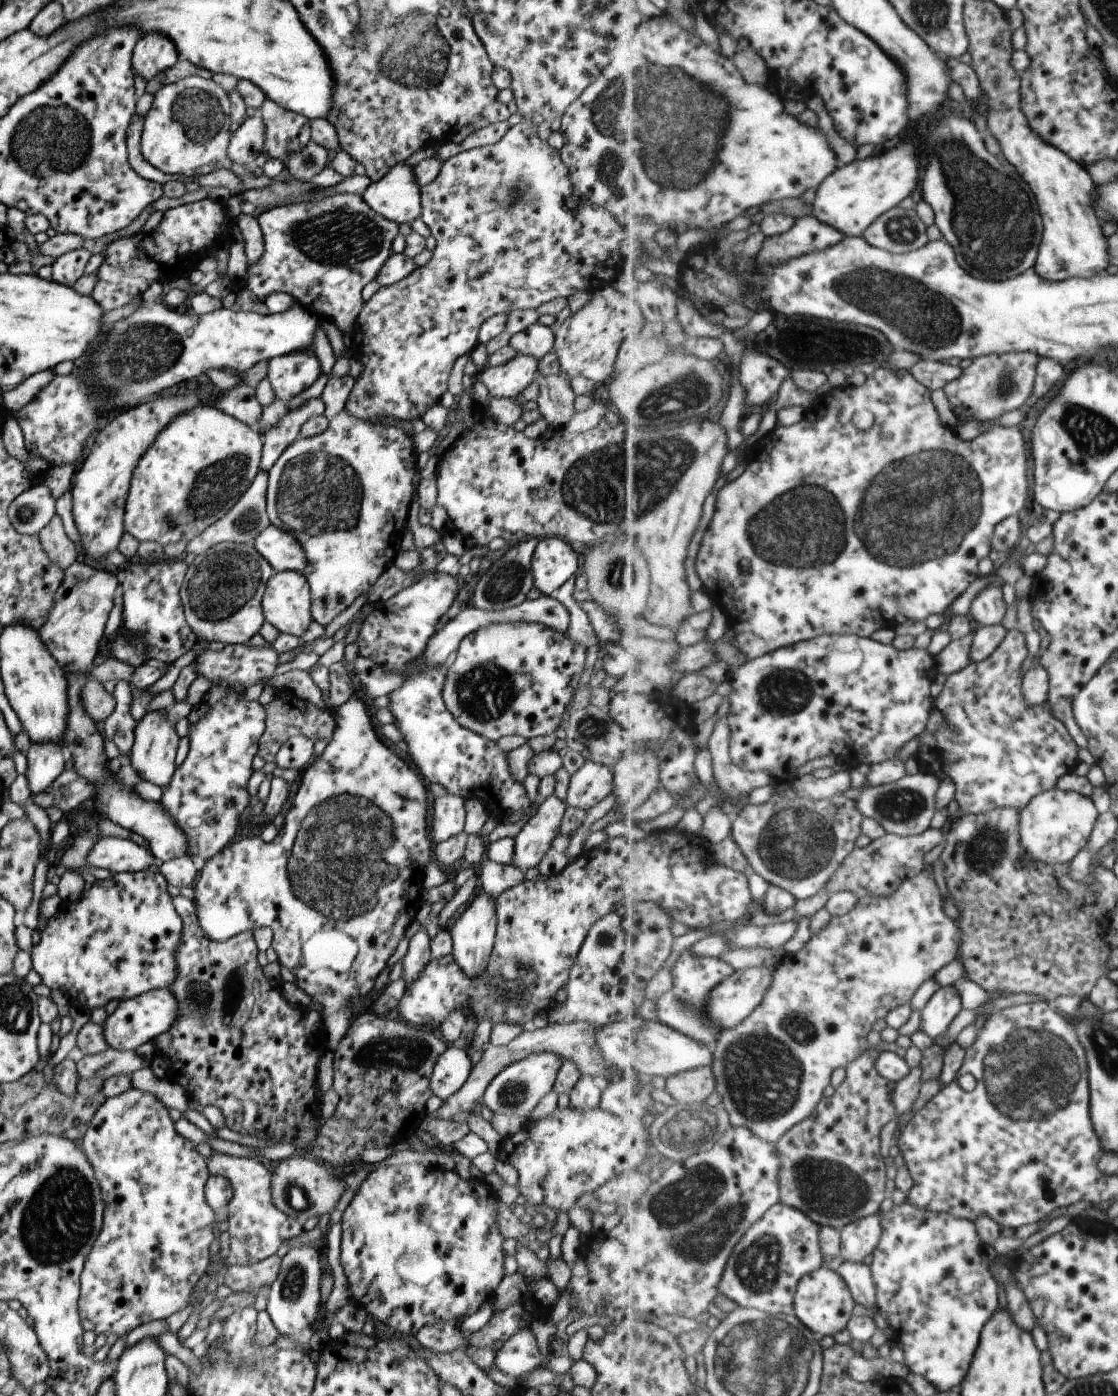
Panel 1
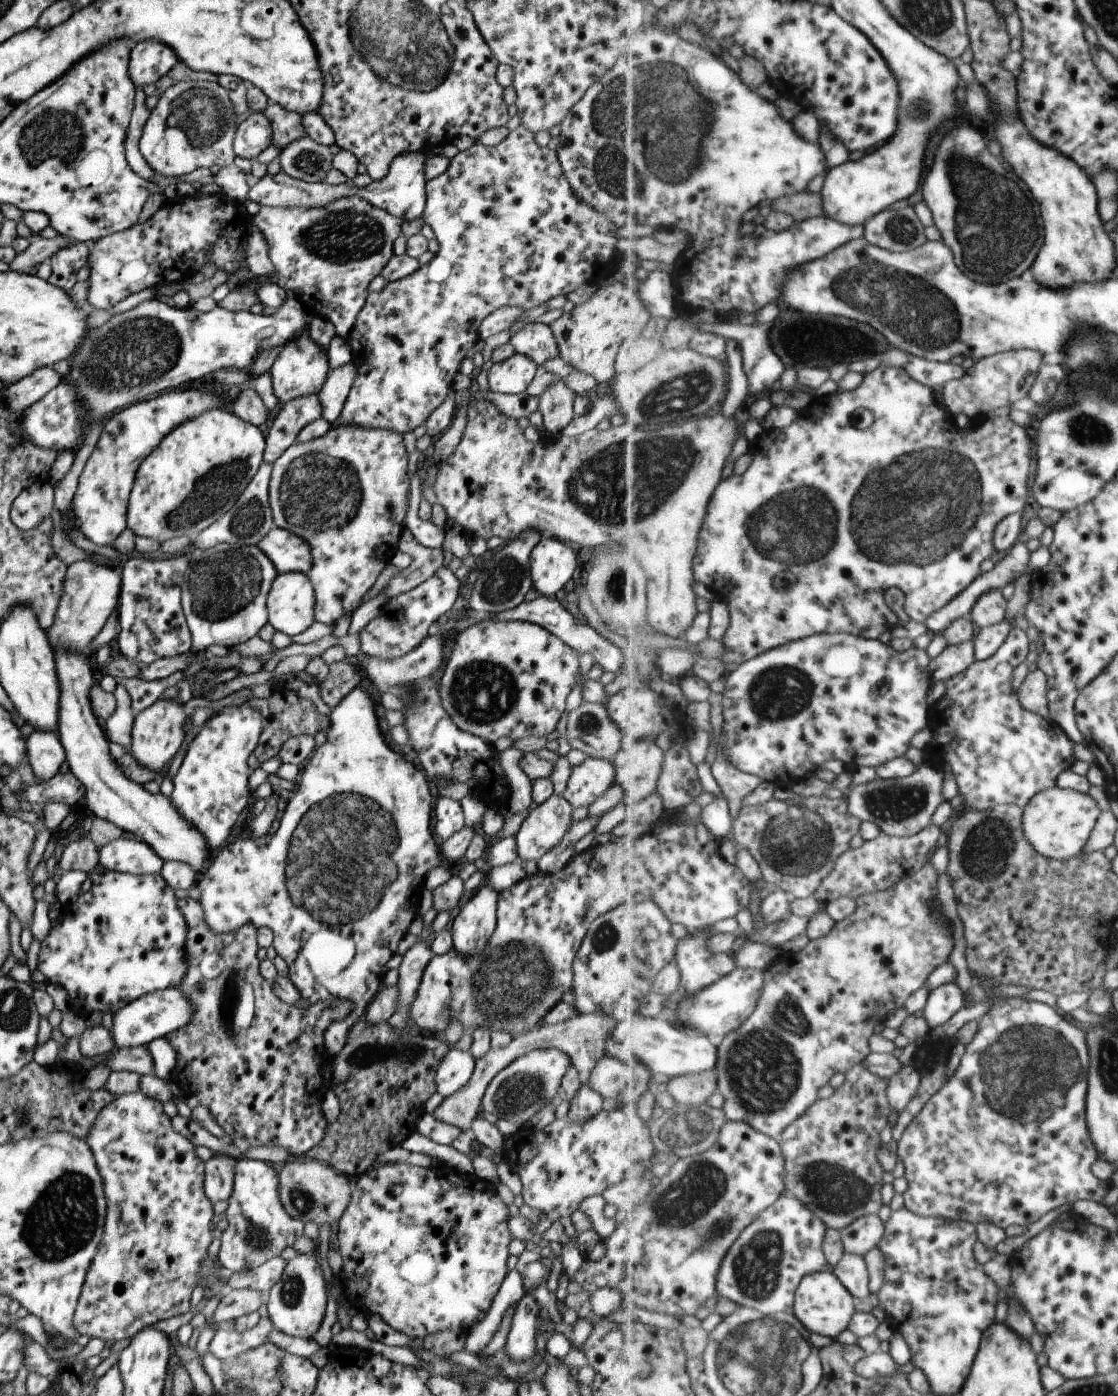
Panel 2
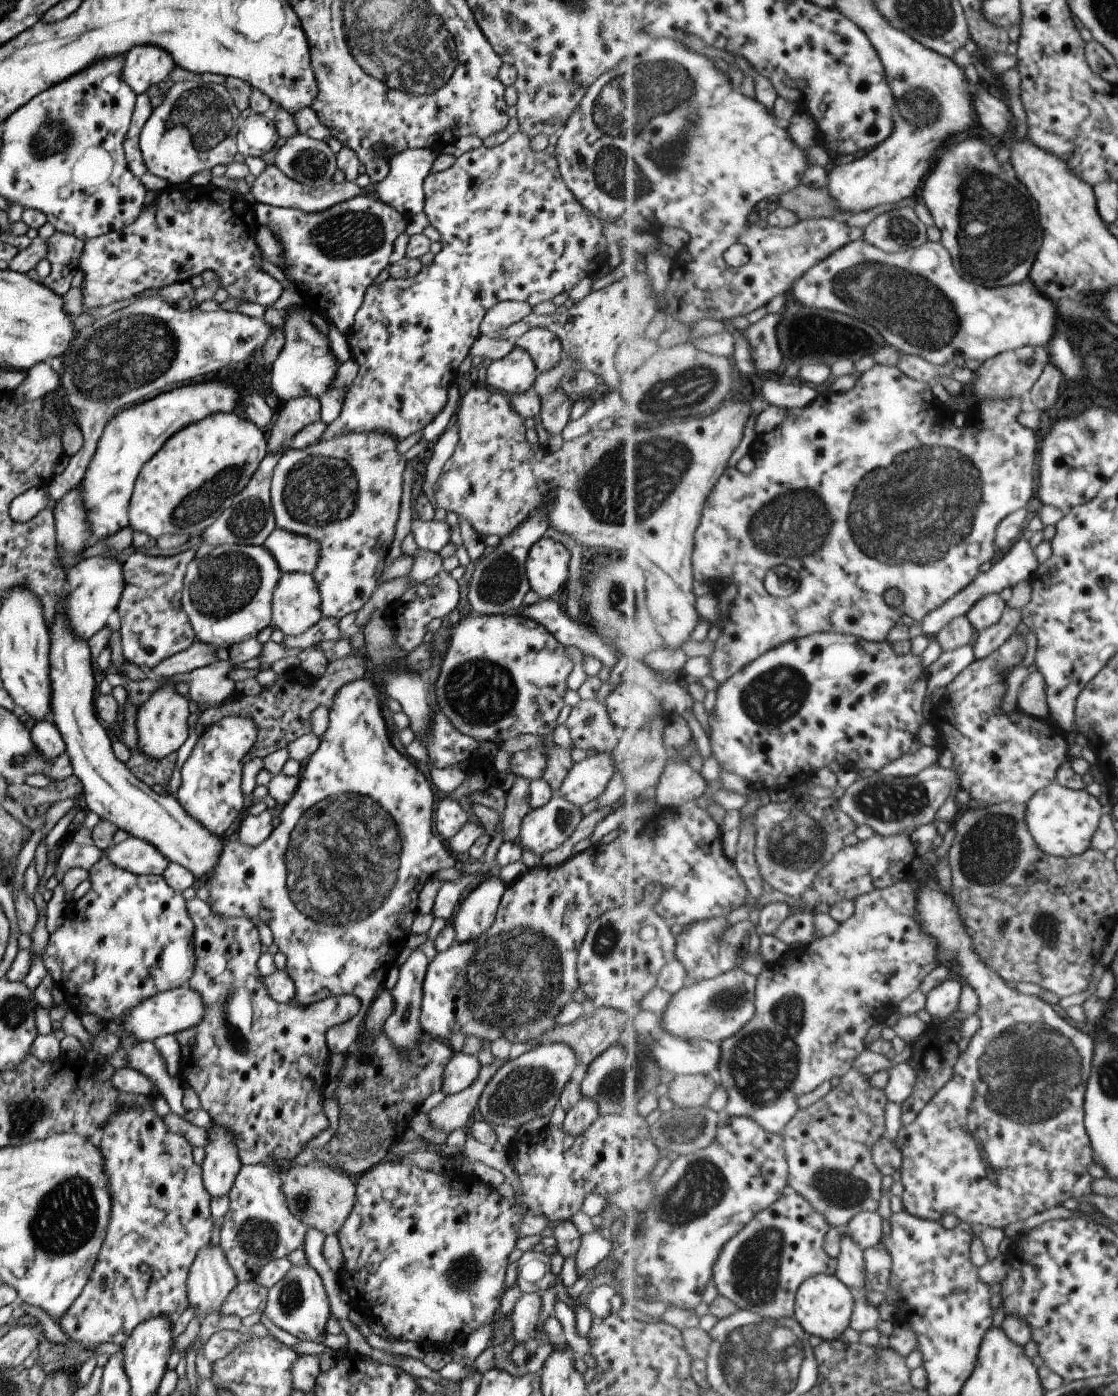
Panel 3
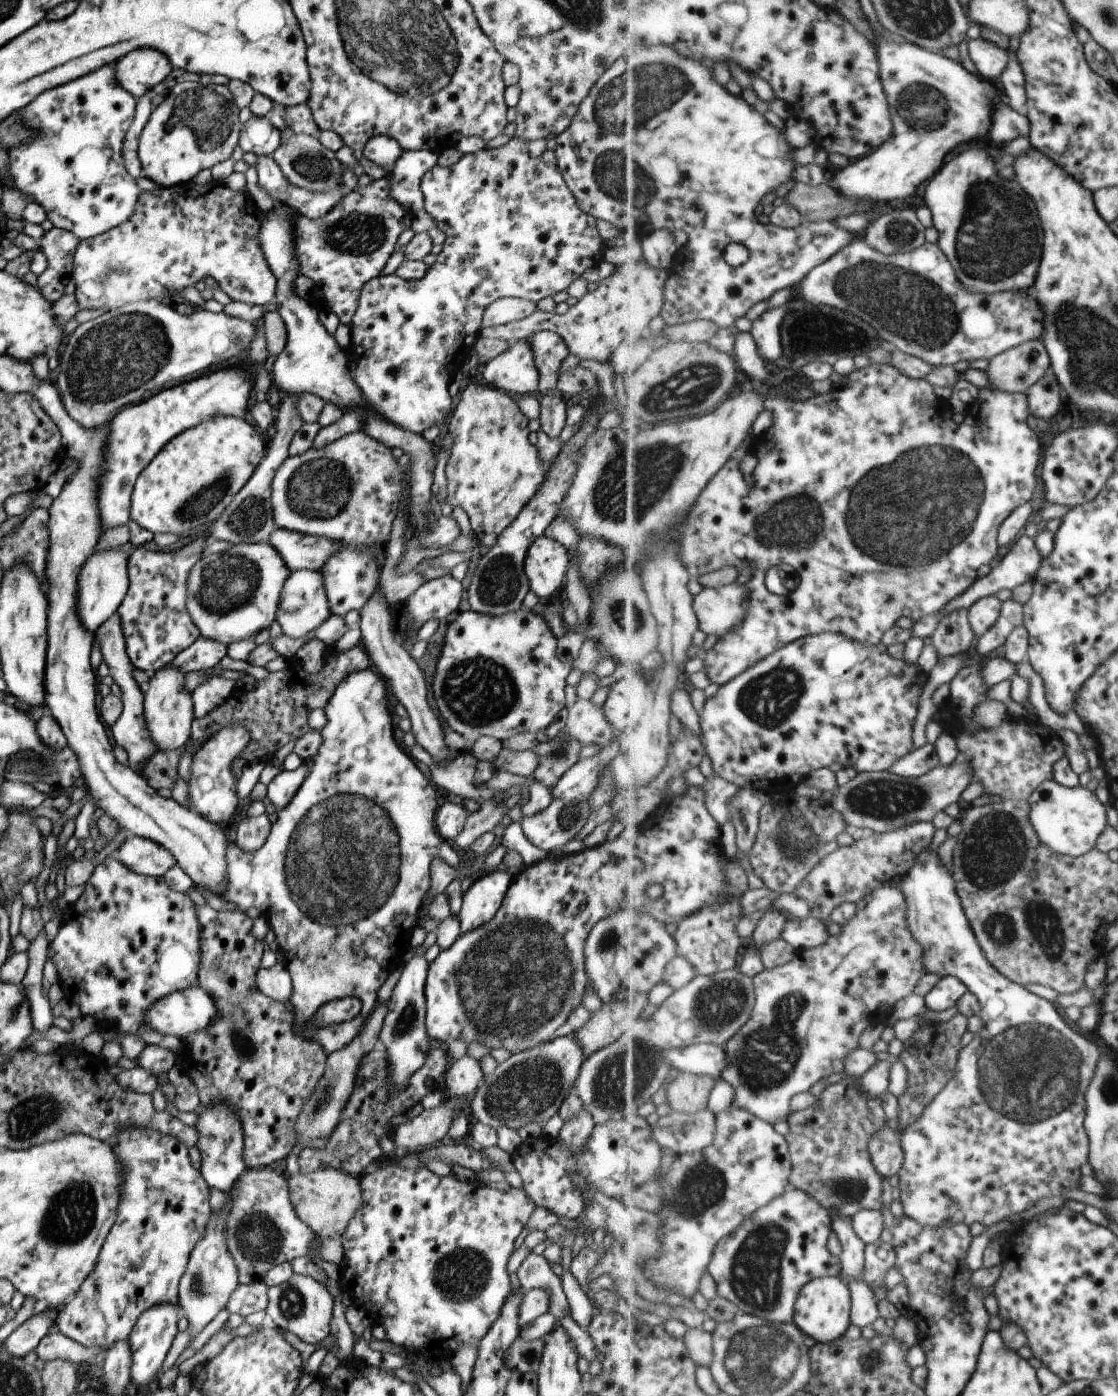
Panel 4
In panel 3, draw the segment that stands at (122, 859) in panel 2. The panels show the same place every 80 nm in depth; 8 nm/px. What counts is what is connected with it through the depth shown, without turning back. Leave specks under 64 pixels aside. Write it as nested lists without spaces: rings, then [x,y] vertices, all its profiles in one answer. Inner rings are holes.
[[[130,836],[123,842],[111,844],[102,856],[109,864],[133,875],[161,875],[169,864],[153,846]]]

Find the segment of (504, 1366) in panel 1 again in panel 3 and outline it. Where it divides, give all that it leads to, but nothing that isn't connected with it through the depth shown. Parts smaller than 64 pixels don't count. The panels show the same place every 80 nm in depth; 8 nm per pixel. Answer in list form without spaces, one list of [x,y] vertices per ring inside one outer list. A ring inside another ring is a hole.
[[[522,1293],[519,1296],[509,1318],[511,1320],[510,1342],[523,1344],[533,1336],[540,1308],[540,1294]]]

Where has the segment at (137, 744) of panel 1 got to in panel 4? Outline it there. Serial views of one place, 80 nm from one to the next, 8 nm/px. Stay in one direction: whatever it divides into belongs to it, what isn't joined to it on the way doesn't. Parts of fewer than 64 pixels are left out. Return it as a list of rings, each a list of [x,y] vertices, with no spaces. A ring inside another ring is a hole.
[[[161,668],[147,682],[143,694],[143,724],[149,732],[149,738],[155,744],[156,752],[179,749],[189,739],[190,725],[194,720],[189,692],[183,688],[184,674],[177,668]]]

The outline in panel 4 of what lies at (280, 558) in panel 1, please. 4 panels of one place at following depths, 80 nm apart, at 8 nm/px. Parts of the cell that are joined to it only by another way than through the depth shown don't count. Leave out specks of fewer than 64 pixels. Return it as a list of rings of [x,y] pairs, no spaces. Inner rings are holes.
[[[285,529],[272,532],[267,542],[281,556],[281,562],[289,572],[319,571],[327,558],[341,549],[339,541],[333,542],[322,536],[299,534]]]

